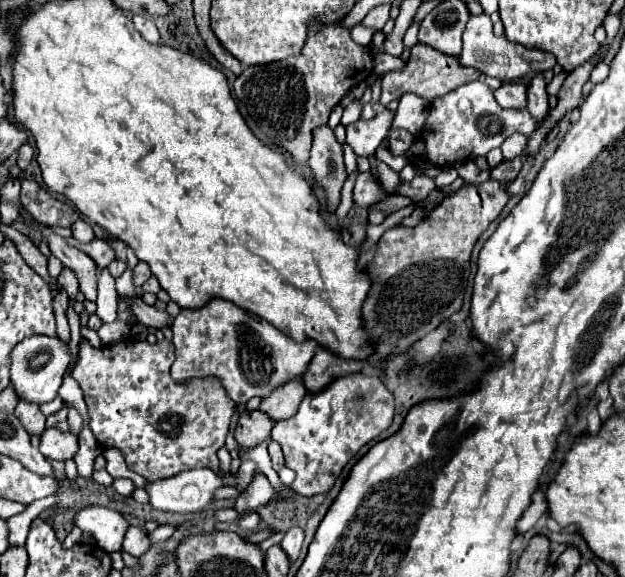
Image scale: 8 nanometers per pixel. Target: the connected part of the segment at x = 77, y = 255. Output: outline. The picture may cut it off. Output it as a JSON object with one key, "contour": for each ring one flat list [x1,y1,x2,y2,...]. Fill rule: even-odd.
{"contour":[[41,226,41,234,49,240,49,248,51,254,57,256,63,266,71,268,79,280,79,288,83,292,83,296,87,300,95,300,97,298,97,280,99,280,99,268,95,266,95,262,91,262,91,258,87,258,87,254,83,254,81,250,69,246,61,236,53,234,49,226]]}

